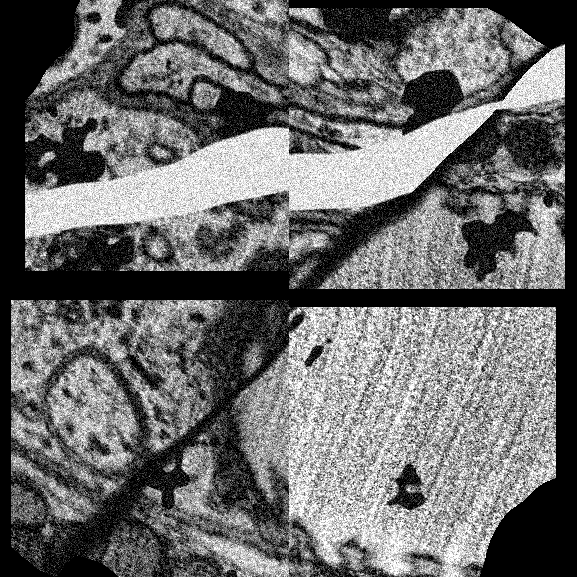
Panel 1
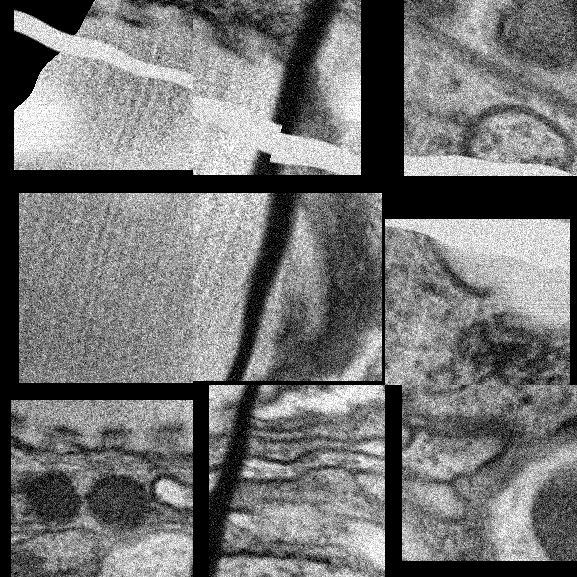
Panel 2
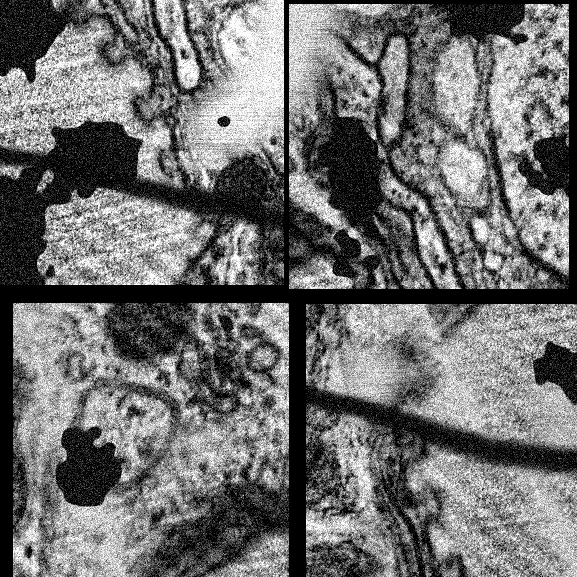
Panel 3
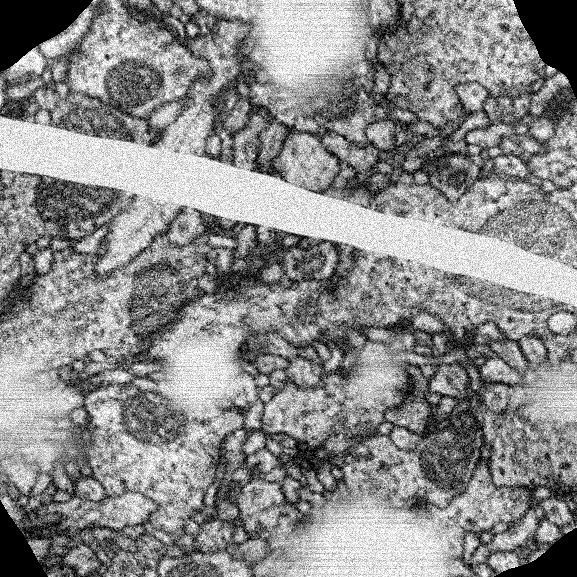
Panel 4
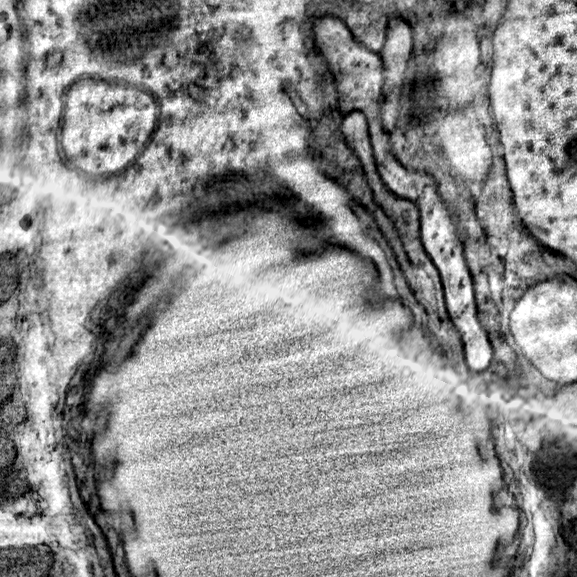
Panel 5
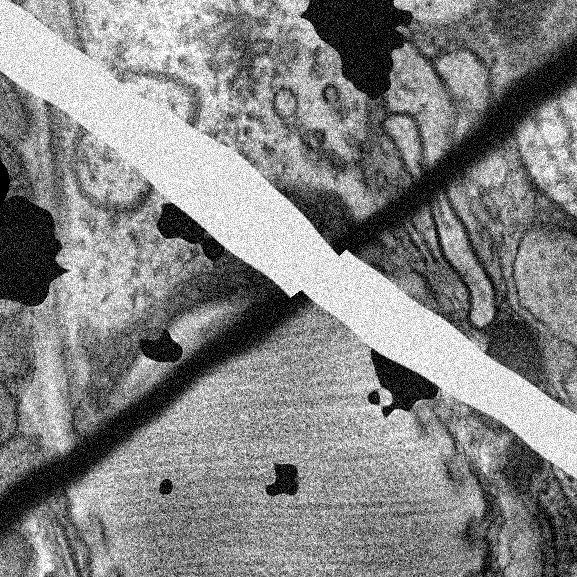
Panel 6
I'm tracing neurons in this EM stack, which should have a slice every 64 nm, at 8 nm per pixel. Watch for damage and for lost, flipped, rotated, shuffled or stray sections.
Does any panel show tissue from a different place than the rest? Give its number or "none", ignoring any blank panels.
4

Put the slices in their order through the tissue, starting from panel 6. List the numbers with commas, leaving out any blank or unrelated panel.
6, 1, 2, 3, 5

